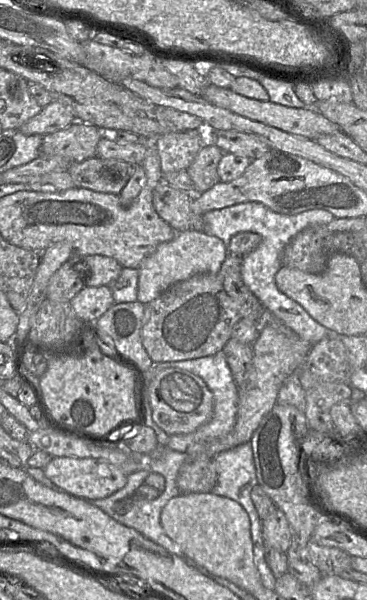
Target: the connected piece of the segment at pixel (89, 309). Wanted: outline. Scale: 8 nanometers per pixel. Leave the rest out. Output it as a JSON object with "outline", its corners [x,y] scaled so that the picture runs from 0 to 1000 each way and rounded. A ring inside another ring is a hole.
{"outline":[[[232,477],[191,503],[218,538],[264,550],[259,537],[311,507],[300,477]]]}

